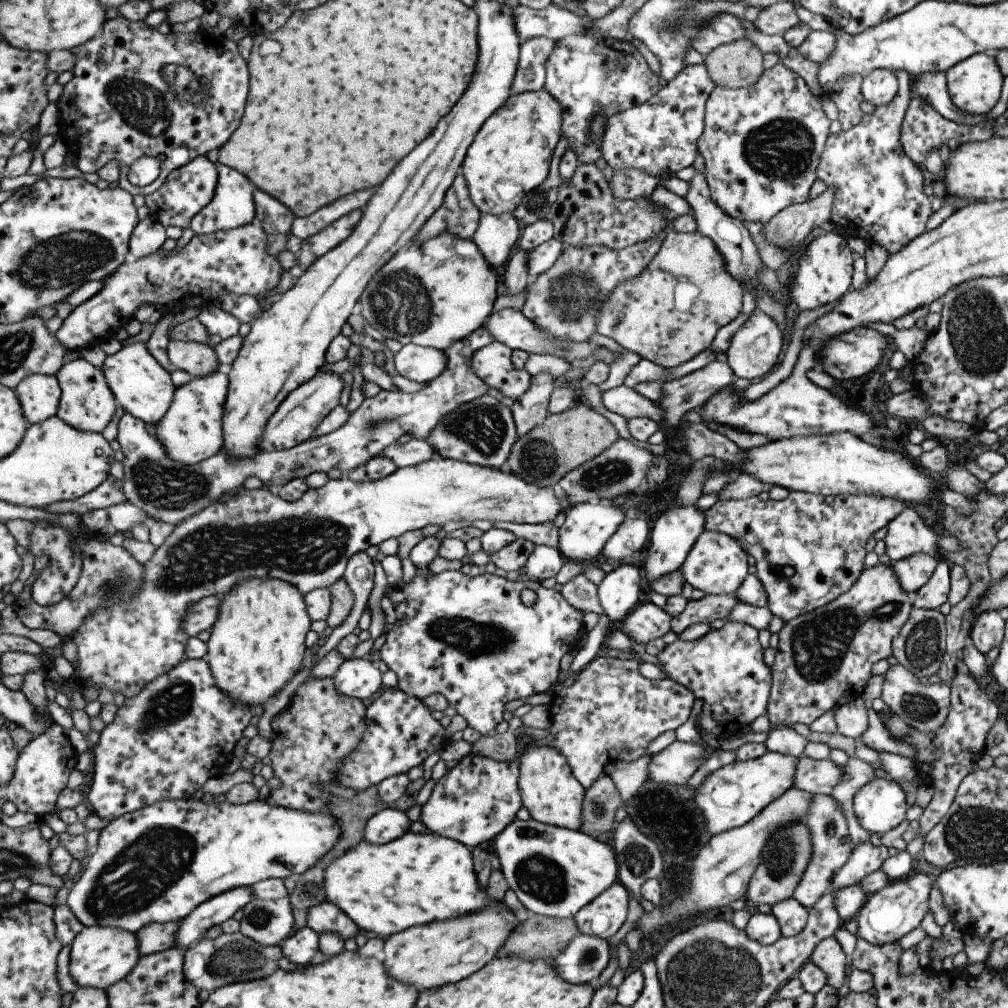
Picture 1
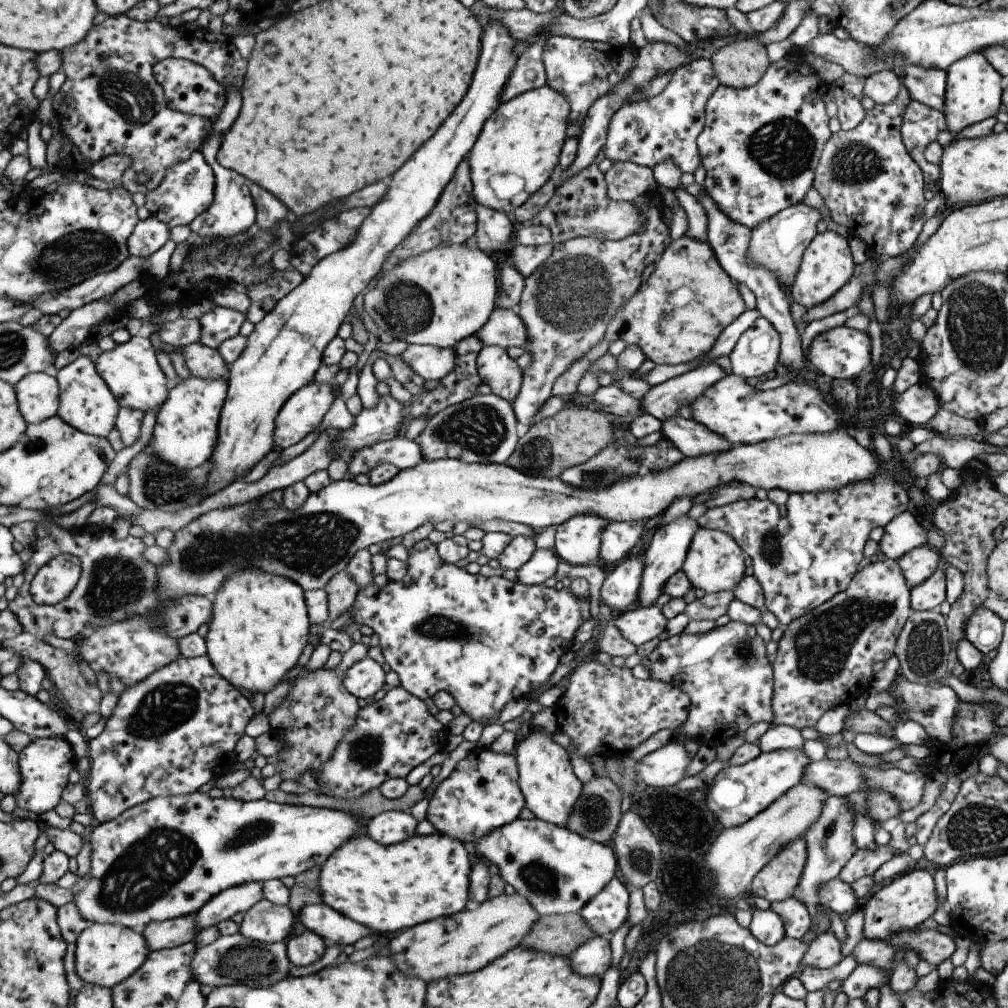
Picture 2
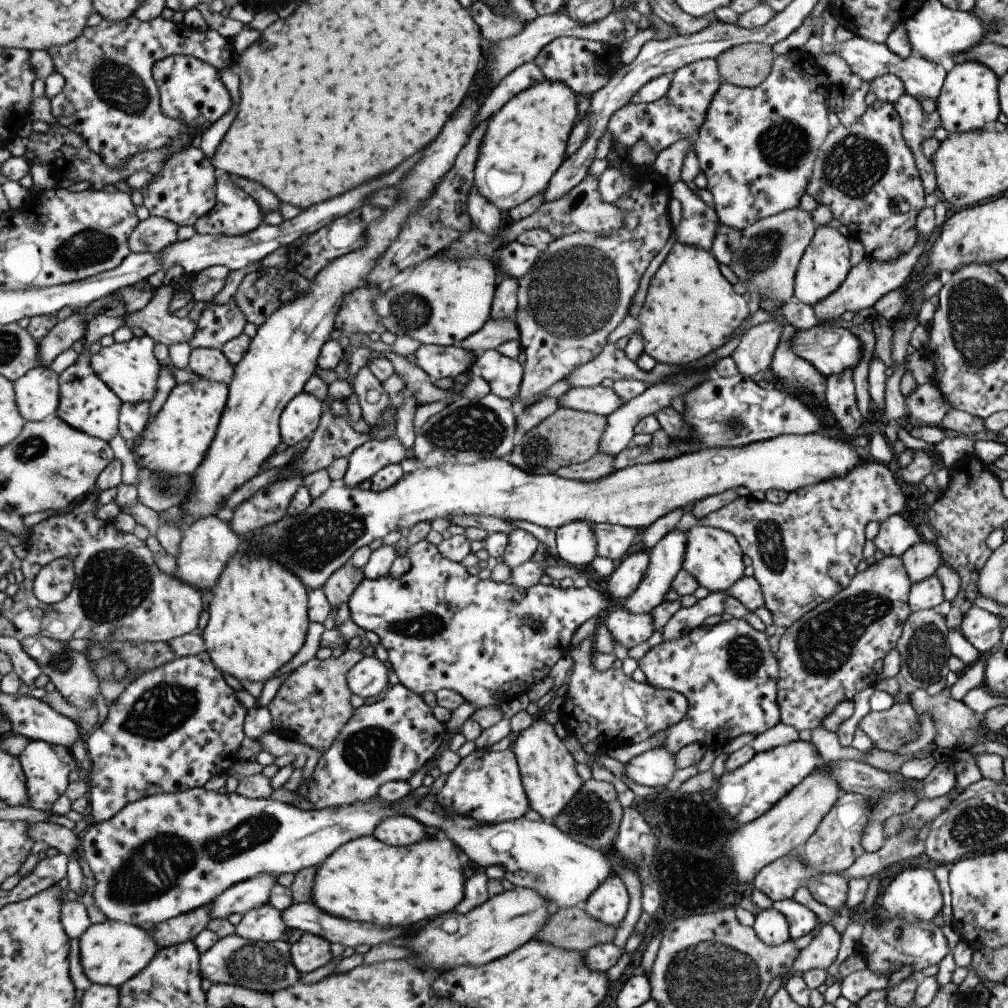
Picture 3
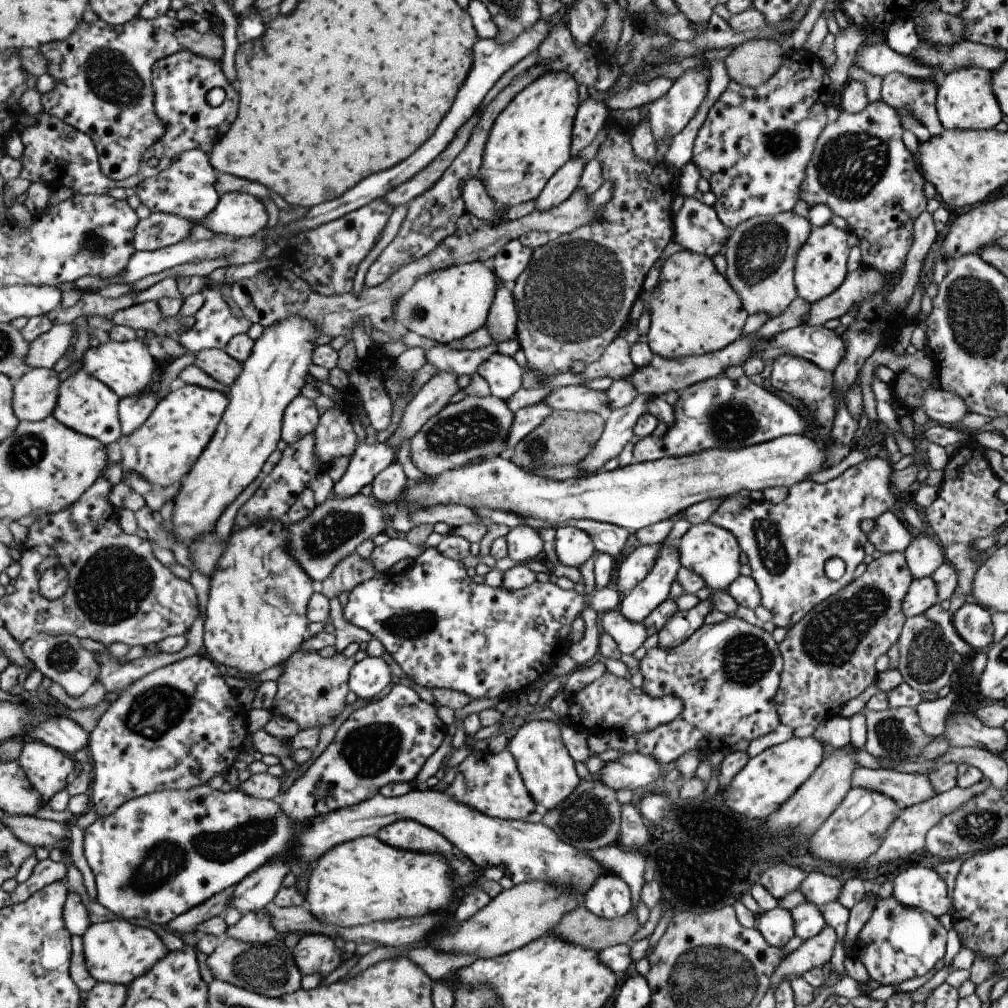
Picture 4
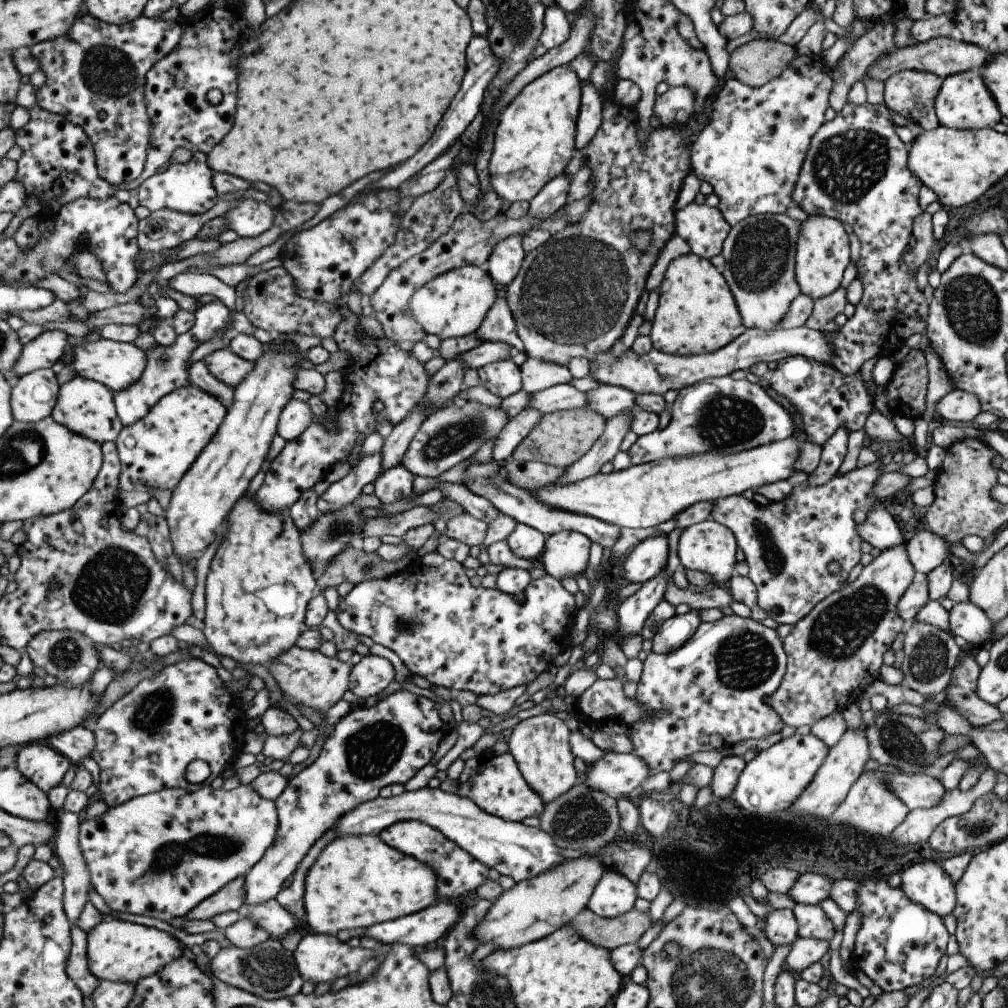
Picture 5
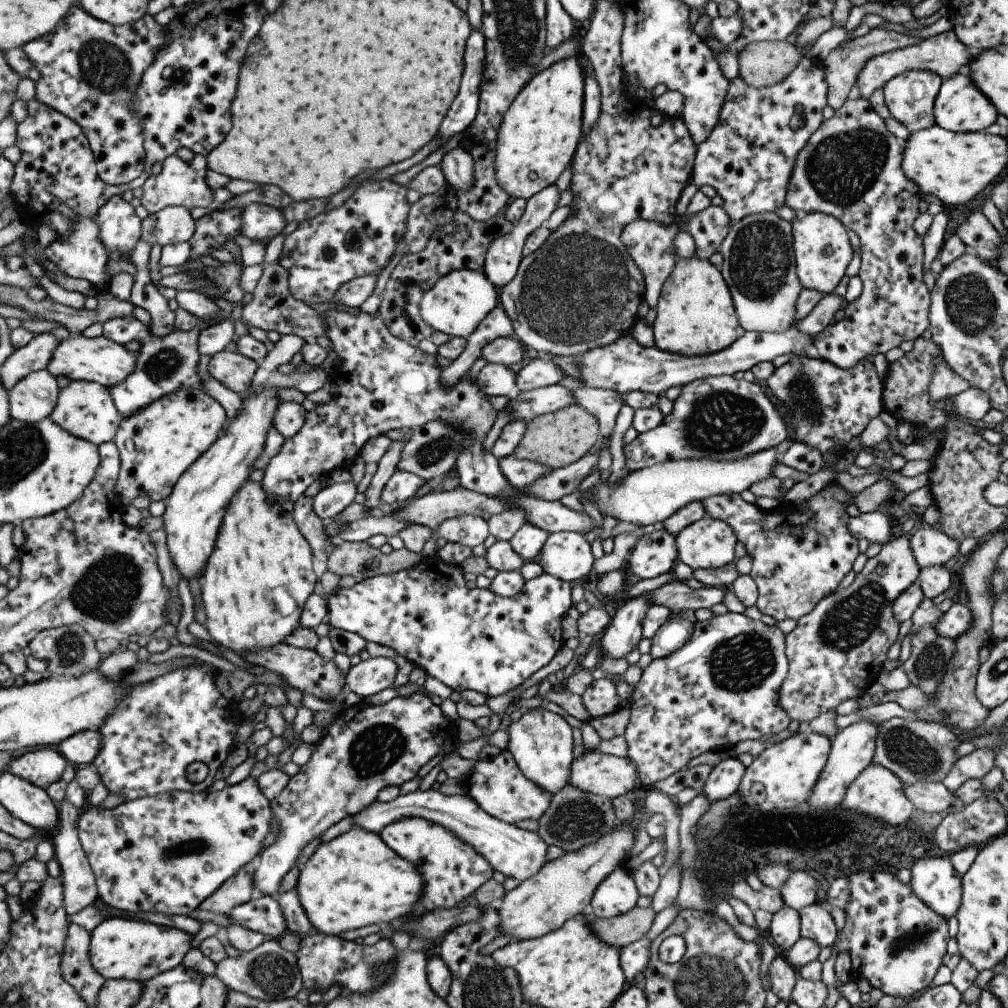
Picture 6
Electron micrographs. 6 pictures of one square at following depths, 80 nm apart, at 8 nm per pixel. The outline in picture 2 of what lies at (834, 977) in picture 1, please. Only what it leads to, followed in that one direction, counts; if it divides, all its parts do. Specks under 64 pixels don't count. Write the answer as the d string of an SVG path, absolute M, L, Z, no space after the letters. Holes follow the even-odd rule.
M830 931L819 933L809 945L800 960L800 966L813 968L831 968L843 957L840 953L840 942Z

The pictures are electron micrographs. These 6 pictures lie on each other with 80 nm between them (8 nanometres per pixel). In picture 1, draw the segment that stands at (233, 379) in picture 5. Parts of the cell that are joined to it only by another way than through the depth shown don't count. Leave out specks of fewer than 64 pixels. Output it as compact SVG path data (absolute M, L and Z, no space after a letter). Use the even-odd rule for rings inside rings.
M169 340L167 356L176 369L185 370L189 376L204 377L217 371L215 351L205 343Z

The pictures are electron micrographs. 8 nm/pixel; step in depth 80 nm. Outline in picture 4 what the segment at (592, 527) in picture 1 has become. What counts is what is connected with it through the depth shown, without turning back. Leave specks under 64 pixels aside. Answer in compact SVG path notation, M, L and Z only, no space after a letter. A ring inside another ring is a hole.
M567 525L555 531L553 550L562 565L578 568L593 554L594 546L582 530Z

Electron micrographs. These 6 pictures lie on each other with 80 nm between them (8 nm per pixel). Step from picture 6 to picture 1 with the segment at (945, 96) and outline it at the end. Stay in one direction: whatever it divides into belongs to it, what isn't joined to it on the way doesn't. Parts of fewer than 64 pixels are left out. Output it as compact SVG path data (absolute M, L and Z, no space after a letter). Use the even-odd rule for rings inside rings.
M992 53L972 54L956 62L944 72L944 75L946 76L947 94L951 99L952 105L969 115L985 115L995 106L1004 77L999 72Z

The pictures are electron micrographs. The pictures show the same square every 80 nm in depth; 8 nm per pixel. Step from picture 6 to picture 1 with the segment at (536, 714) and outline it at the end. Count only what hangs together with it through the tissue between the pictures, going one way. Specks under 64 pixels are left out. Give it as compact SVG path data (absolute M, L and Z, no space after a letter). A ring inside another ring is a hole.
M531 741L518 758L520 801L531 819L556 827L580 830L580 808L585 789L575 780L566 758L551 745Z

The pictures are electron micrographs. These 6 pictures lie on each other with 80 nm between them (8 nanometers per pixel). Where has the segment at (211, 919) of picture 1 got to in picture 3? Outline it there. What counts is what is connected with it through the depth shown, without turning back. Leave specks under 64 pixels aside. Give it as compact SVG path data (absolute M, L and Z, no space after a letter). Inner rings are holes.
M267 873L242 880L237 885L231 885L225 892L219 894L211 902L210 919L226 918L229 914L245 914L248 910L268 902L271 887L276 878Z

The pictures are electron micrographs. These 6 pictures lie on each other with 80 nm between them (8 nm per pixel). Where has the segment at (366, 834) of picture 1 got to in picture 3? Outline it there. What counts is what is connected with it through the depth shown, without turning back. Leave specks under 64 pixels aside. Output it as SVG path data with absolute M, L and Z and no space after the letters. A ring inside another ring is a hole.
M403 815L386 817L374 828L372 835L378 841L394 847L414 845L433 837L425 832L420 822Z

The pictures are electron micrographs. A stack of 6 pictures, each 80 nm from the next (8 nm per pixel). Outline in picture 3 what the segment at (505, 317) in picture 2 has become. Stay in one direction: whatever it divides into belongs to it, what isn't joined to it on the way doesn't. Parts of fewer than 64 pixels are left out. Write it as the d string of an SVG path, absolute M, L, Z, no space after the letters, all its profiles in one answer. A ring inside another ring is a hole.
M489 318L477 332L470 334L461 342L458 342L457 346L480 354L483 351L495 349L508 340L518 340L515 321L494 321Z

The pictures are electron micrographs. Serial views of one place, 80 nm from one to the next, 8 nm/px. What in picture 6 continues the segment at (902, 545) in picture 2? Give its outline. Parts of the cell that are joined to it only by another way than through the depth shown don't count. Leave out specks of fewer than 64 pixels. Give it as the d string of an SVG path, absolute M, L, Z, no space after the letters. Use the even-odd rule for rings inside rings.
M879 511L859 513L846 518L847 530L853 538L868 540L870 543L885 544L891 536L891 525L895 518L886 517Z

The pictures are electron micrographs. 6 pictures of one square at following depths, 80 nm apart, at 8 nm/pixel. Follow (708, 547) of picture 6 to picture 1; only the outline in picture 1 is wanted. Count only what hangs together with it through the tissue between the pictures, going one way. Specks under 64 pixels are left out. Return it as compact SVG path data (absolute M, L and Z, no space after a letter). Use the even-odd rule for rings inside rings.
M701 531L693 546L686 554L682 565L682 575L692 588L702 590L706 595L734 593L740 582L747 576L747 555L734 538L717 531Z

